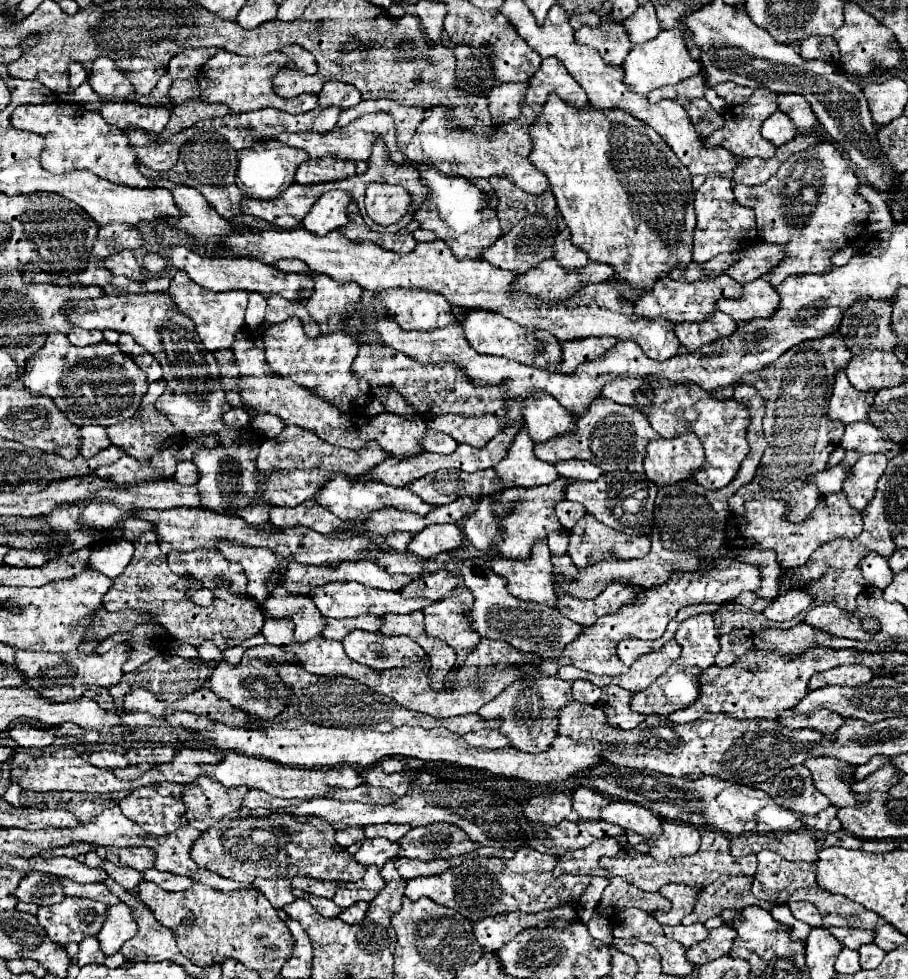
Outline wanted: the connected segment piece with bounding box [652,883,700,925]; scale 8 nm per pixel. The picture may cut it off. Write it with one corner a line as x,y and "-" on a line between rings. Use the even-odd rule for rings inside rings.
684,883
664,885
660,889
660,895
664,895
672,903
672,909
670,909
670,913
652,913
652,915
662,925
678,925
682,921
682,917
692,913
696,899
698,899
698,893
700,893
700,889
684,885

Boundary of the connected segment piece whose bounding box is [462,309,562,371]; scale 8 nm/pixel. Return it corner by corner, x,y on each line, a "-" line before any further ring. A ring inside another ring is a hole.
472,309
468,311
468,315
462,321
466,339
470,341
470,345
480,353
480,355
498,355
498,357
506,357
506,359
514,359
522,365
530,365
530,367
538,367
538,369
546,369
546,371
556,371
556,367
562,361
562,349
560,343
556,343
556,339
552,339
550,333
546,331
538,331
538,333
528,333
524,327
520,327
518,323
506,319
500,313
490,313
490,311
482,311
482,309

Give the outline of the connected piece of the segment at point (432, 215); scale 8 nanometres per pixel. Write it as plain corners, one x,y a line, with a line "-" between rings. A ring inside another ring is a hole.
420,165
418,171
422,183
428,187
428,195
412,219
416,219
418,223
430,221
428,227
422,229
434,231
442,241
448,243
448,247
458,259
480,259
482,249
490,247
502,235
496,211
488,205
490,197
468,179
446,177
436,167

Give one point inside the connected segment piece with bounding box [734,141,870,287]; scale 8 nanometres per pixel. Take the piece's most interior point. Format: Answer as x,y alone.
809,206

